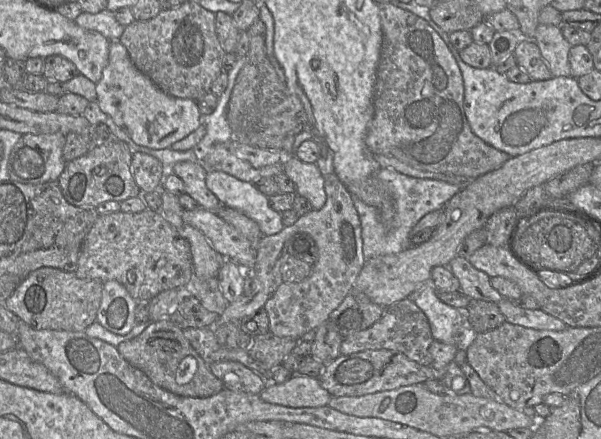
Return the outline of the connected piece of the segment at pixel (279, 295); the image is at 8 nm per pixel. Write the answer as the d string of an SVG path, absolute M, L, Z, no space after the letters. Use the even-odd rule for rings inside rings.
M333 172L324 178L327 196L325 205L319 210L312 209L300 216L293 225L284 227L279 233L262 237L256 245L254 269L247 272L254 280L253 291L228 304L209 329L215 332L226 323L242 320L264 309L269 317L269 333L300 340L304 334L326 322L329 315L351 292L367 261L363 252L361 221L353 203L353 196L338 176ZM297 232L306 232L314 239L318 259L305 280L299 283L283 283L281 265L283 257L288 255L286 241Z

